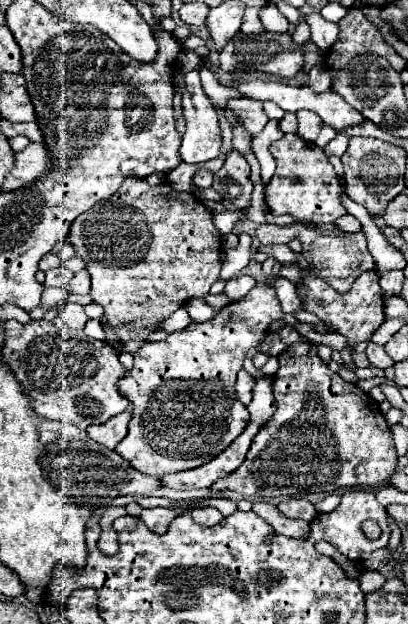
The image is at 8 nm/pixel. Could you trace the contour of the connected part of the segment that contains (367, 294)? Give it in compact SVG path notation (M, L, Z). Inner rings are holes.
M303 273L303 283L297 285L297 295L301 297L301 305L305 311L313 313L319 317L319 321L333 329L335 333L341 333L347 337L347 345L355 347L361 341L369 341L373 331L385 321L385 313L383 313L383 293L379 287L379 277L377 273L361 273L351 291L345 295L339 295L333 287L329 287L323 279L315 277L313 273Z

